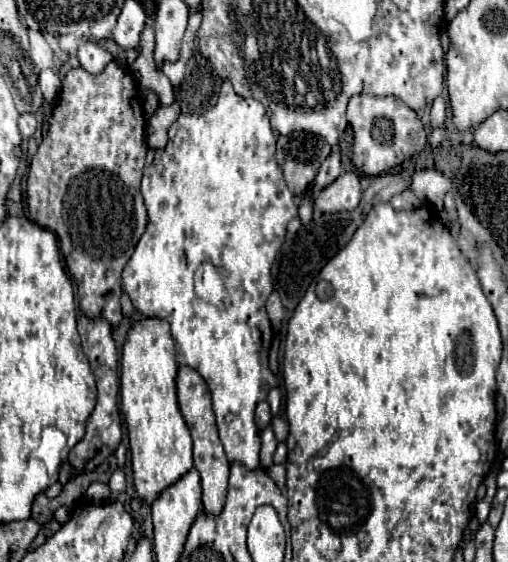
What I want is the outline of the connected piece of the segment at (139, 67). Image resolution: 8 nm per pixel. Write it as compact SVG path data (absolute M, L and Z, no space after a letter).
M146 26L142 32L142 40L140 40L140 54L138 54L136 62L130 64L130 72L132 72L134 80L138 82L138 86L154 90L160 98L160 104L170 106L174 102L172 84L156 68L152 52L154 52L154 30L152 30L152 26Z

